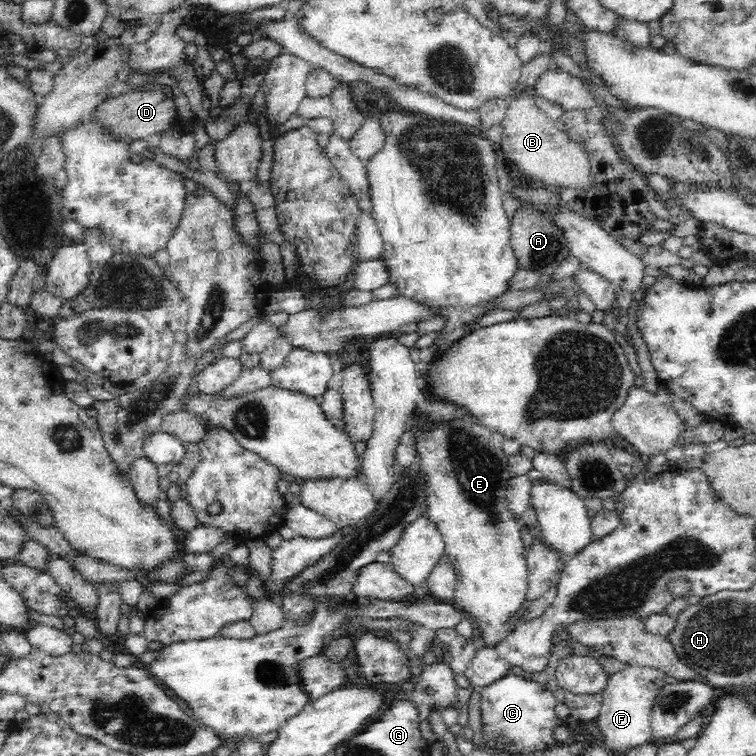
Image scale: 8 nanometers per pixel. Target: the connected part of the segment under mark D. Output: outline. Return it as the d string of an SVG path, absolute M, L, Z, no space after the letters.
M170 85L122 93L114 98L105 99L94 114L97 114L105 128L111 128L117 136L145 140L147 136L159 134L178 124L179 118L174 104L174 89Z

